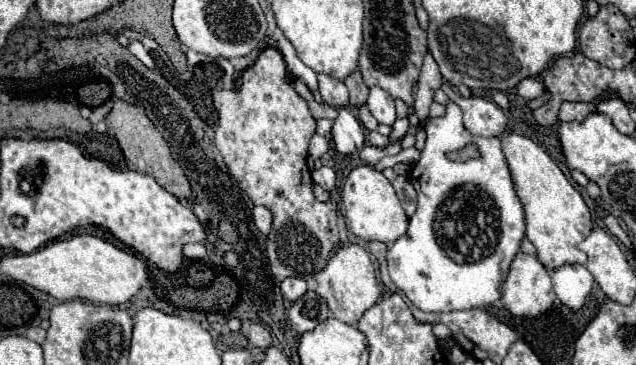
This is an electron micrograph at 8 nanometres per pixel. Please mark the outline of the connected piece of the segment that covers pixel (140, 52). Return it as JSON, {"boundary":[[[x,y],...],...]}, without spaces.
{"boundary":[[[130,40],[130,44],[128,44],[128,50],[144,64],[144,66],[148,66],[148,68],[152,68],[154,70],[154,60],[150,58],[150,54],[148,54],[148,50],[144,48],[144,44],[140,42],[140,40]]]}

